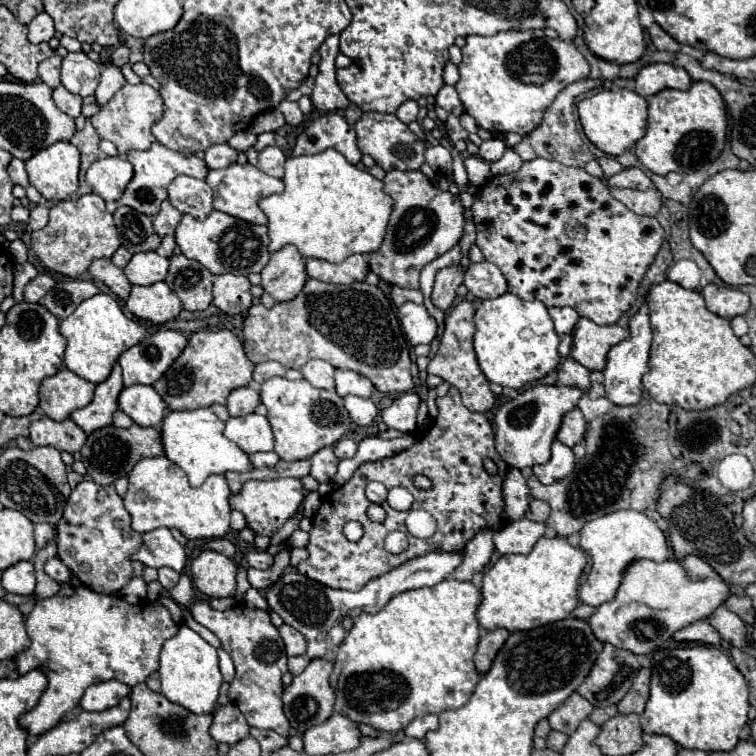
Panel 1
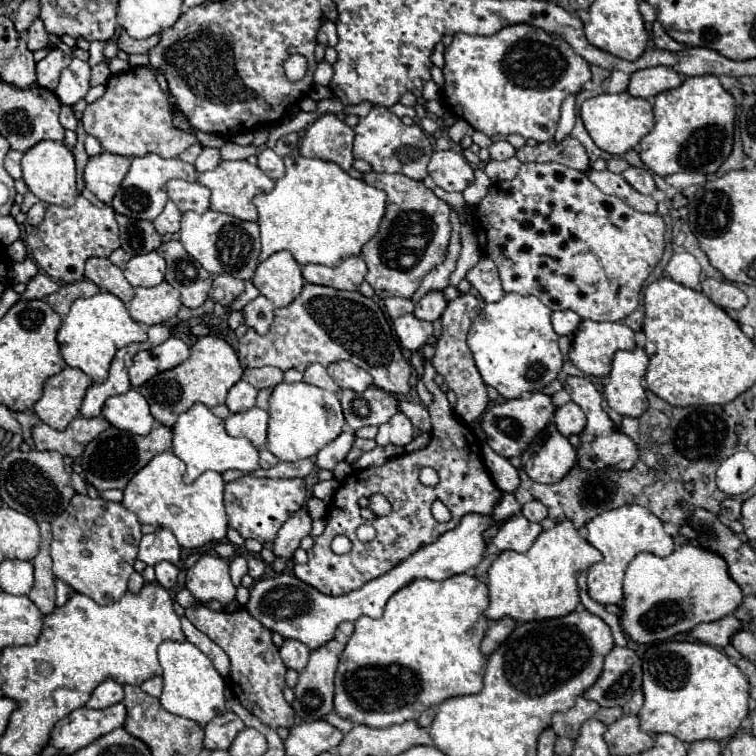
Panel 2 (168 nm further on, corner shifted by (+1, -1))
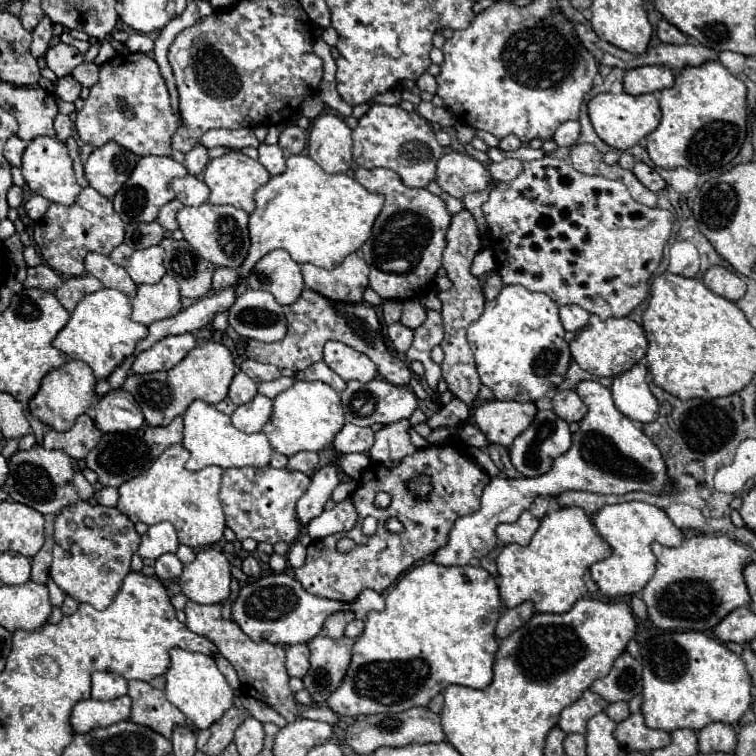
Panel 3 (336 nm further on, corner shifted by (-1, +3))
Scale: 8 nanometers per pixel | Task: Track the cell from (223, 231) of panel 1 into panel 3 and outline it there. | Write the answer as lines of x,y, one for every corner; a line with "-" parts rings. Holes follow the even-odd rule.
203,203
199,207
183,207
179,211
179,227
183,231
183,239
209,263
219,265
219,267
231,267
239,269
249,253
251,239
249,239
249,229
247,221
249,215
241,209
235,209
231,205
213,205
213,203

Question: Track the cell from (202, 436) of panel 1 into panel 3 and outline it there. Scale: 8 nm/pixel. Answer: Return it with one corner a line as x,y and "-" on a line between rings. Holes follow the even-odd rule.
193,401
187,411
183,413
185,433
183,433
183,447
191,453
189,461
185,463
187,471
199,471
209,465
219,465
223,469
229,467
265,467
271,459
271,443
265,433
241,433
231,425
231,419
217,411
213,405
205,401

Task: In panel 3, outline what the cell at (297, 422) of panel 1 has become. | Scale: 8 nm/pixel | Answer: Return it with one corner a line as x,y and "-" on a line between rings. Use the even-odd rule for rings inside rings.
297,379
289,389
273,399
273,415
263,427
263,433
277,453
293,457
299,451
321,451
329,447
343,425
343,407
337,391
323,381

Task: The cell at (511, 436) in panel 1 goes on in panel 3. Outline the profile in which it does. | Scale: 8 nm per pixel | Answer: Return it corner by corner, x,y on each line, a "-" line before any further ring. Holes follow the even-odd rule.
493,399
491,403
487,401
473,411
473,421
491,443
509,447
515,437
519,437
519,433
531,425
535,415
537,407
533,401
519,403

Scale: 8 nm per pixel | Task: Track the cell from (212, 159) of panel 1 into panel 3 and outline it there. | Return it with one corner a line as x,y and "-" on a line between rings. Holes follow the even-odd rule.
197,145
195,149
191,149
185,155
185,167
191,175
201,175
205,171
207,163
209,163
209,149
203,145

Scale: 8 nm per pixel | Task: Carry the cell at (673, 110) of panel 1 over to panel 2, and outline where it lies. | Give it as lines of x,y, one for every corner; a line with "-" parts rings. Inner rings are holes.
715,75
687,77
681,87
663,91
655,97
655,127
639,143
641,161
661,177
679,171
715,173
733,149
735,109
733,95
723,89

